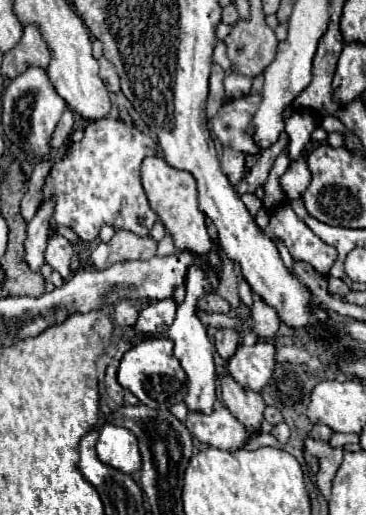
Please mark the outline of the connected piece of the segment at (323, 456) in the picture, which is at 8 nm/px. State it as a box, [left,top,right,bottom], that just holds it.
[306,438,344,498]

